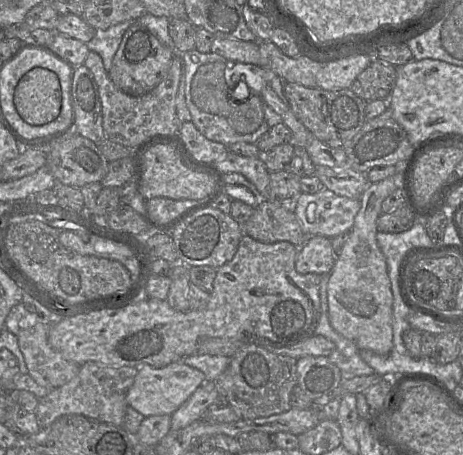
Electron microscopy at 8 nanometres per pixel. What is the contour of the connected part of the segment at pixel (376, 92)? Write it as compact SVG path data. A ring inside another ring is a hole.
M377 59L356 77L350 89L365 101L388 101L396 79L397 68Z

